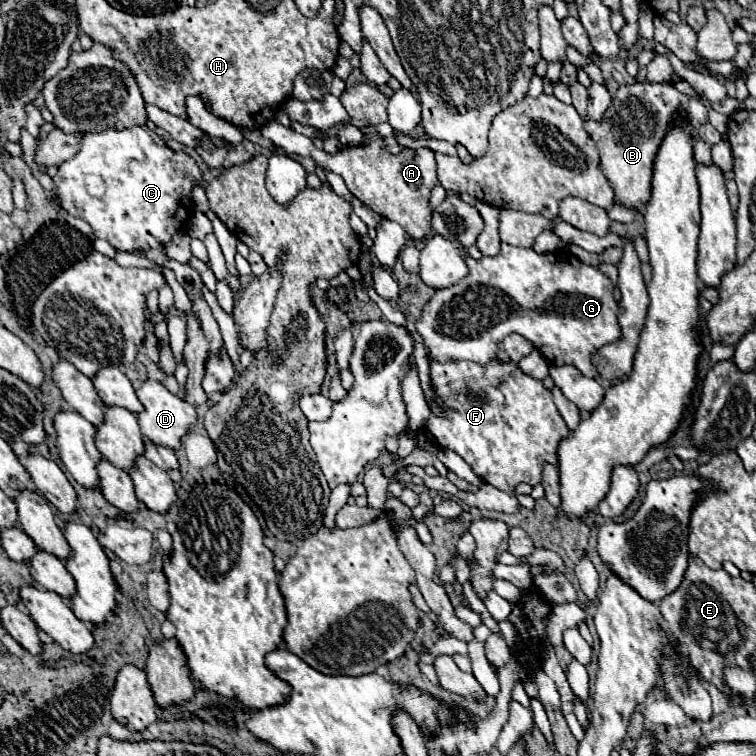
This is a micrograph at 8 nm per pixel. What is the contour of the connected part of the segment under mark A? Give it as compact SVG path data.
M271 120L261 128L261 134L281 146L287 154L299 154L299 156L309 156L317 162L319 168L331 170L339 174L347 188L365 204L369 204L377 214L383 218L401 224L401 228L409 234L409 238L421 242L429 236L431 232L431 210L429 210L429 196L431 190L439 184L437 180L437 164L433 160L433 152L427 148L407 148L401 154L393 156L385 152L385 142L383 136L379 134L365 134L367 142L359 146L347 146L341 148L337 154L325 154L323 150L317 150L311 146L311 140L303 134L297 134L291 128L281 126L279 122Z

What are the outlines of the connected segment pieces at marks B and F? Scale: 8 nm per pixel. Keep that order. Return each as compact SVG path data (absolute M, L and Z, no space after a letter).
M635 82L631 86L621 86L615 92L609 112L605 112L605 120L601 120L601 124L593 124L593 120L585 122L585 130L593 136L593 140L597 140L601 168L607 180L613 184L617 204L639 208L649 202L655 154L667 134L669 124L679 116L687 116L691 136L693 140L697 140L699 128L709 120L709 108L701 102L701 98L691 98L679 92L671 82Z
M431 360L429 366L435 390L441 396L441 400L451 408L451 412L445 418L431 414L431 418L425 424L425 430L435 436L441 448L455 450L479 478L503 492L513 492L521 482L531 486L541 484L543 466L559 464L557 448L559 442L569 436L569 430L553 404L551 392L543 386L541 380L523 374L513 362L499 360L493 360L493 364L487 366L479 366L467 360L457 364L437 364L435 360Z

